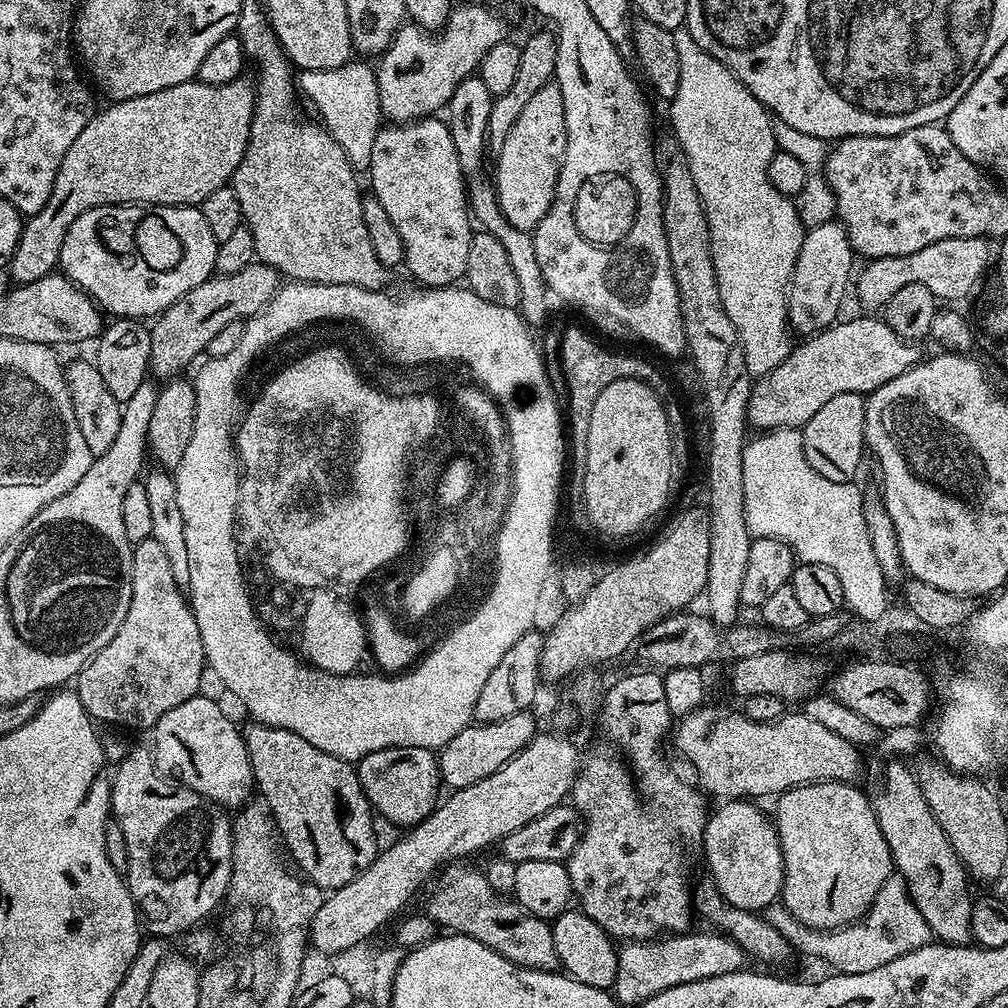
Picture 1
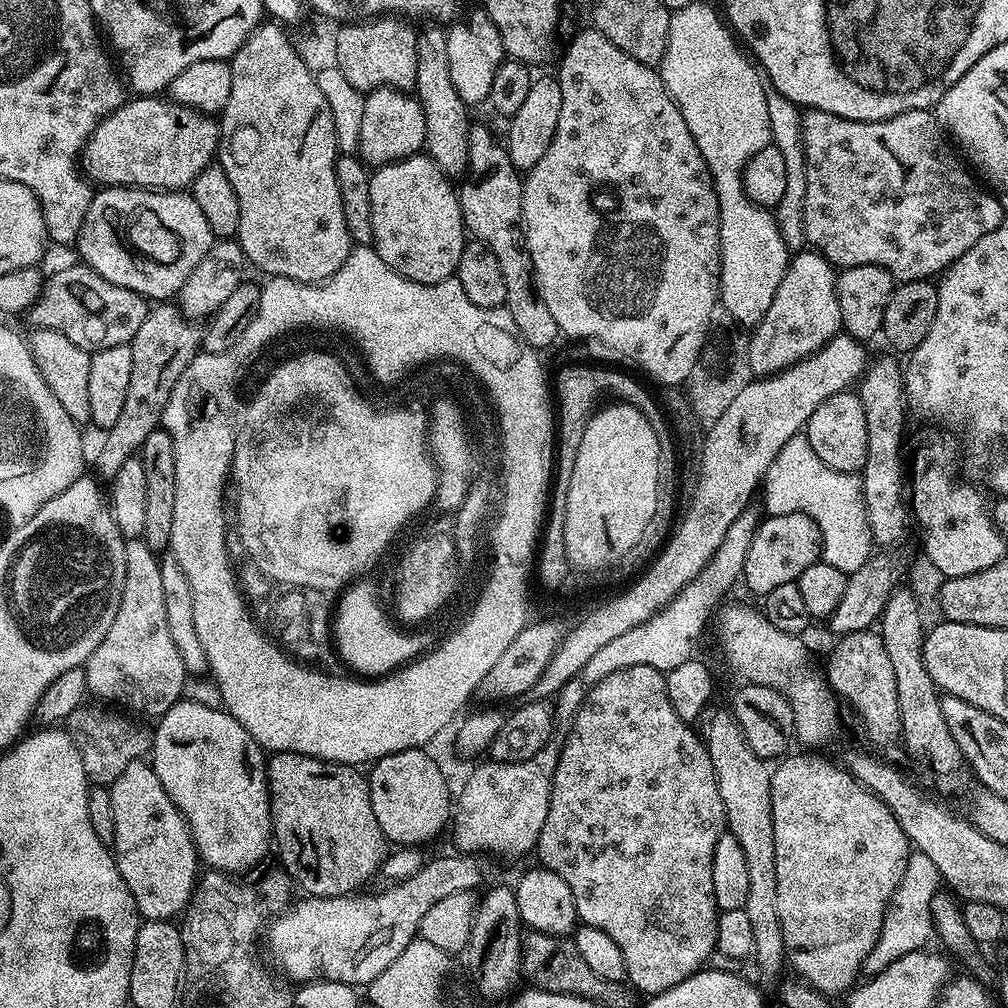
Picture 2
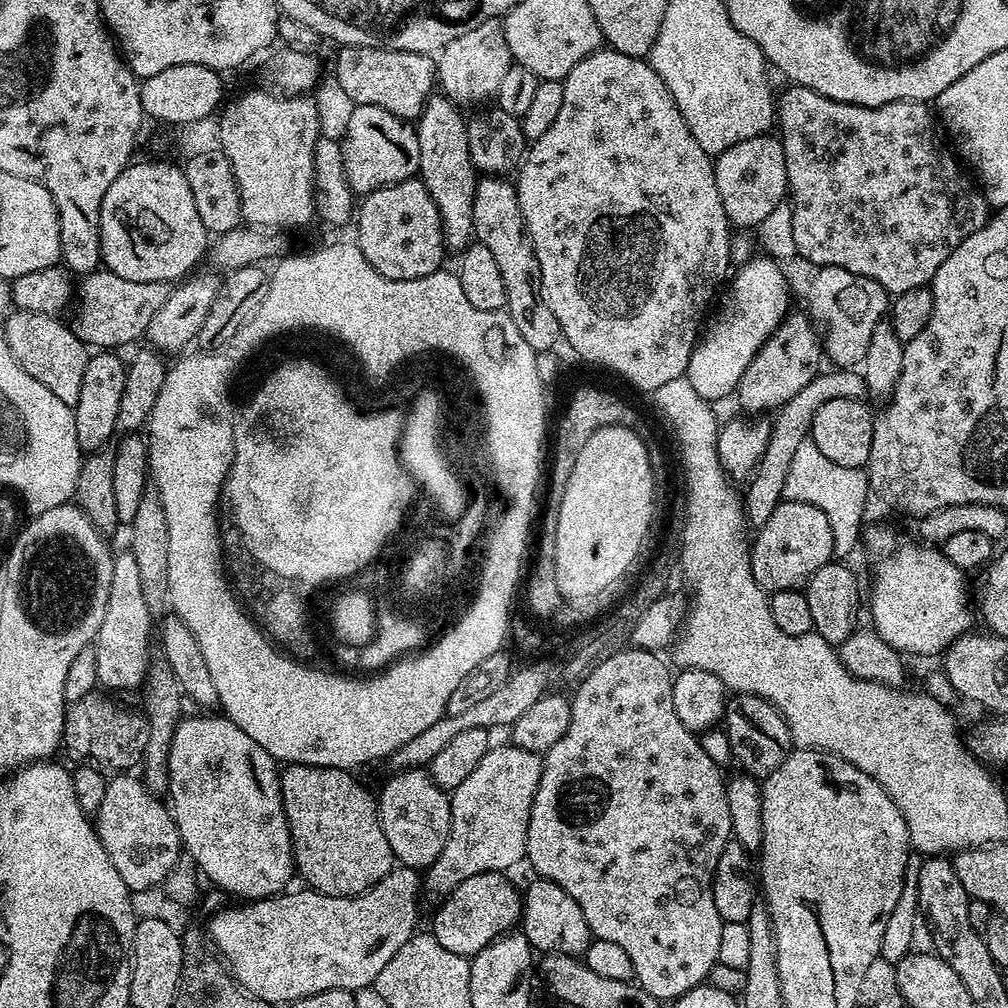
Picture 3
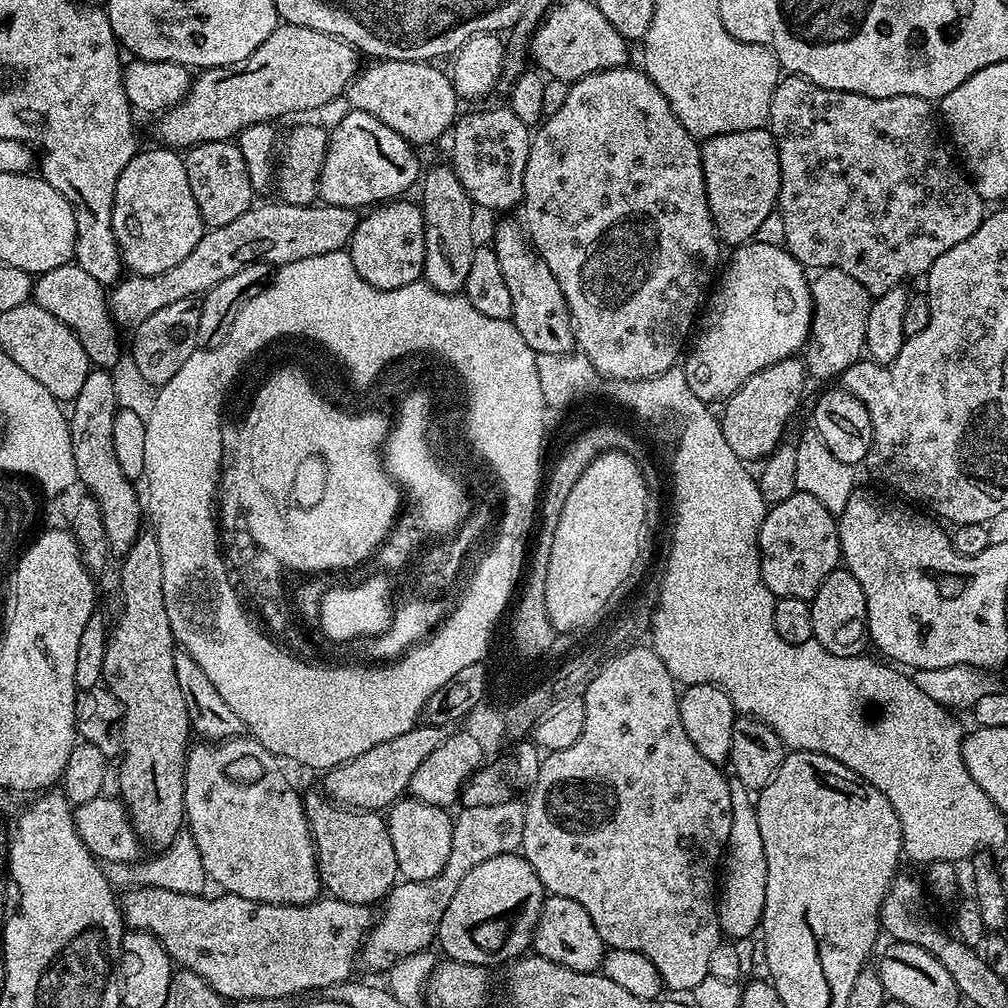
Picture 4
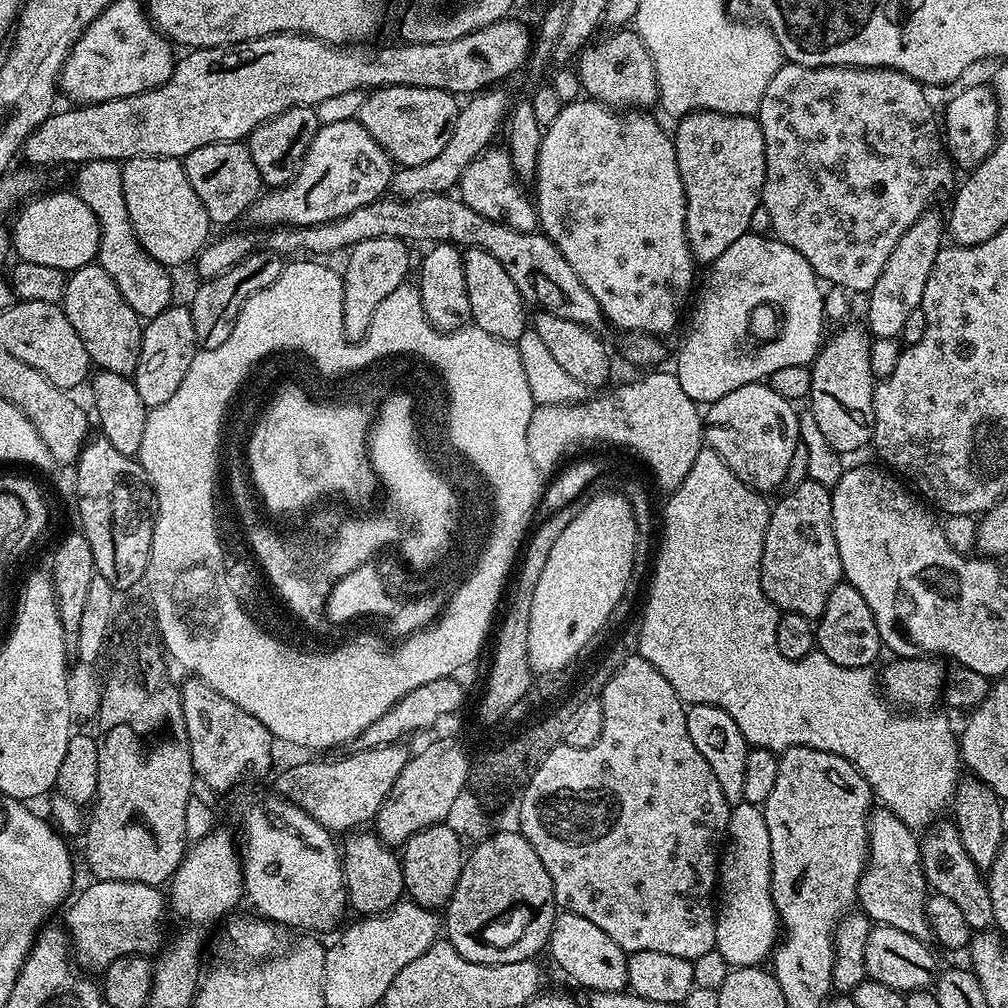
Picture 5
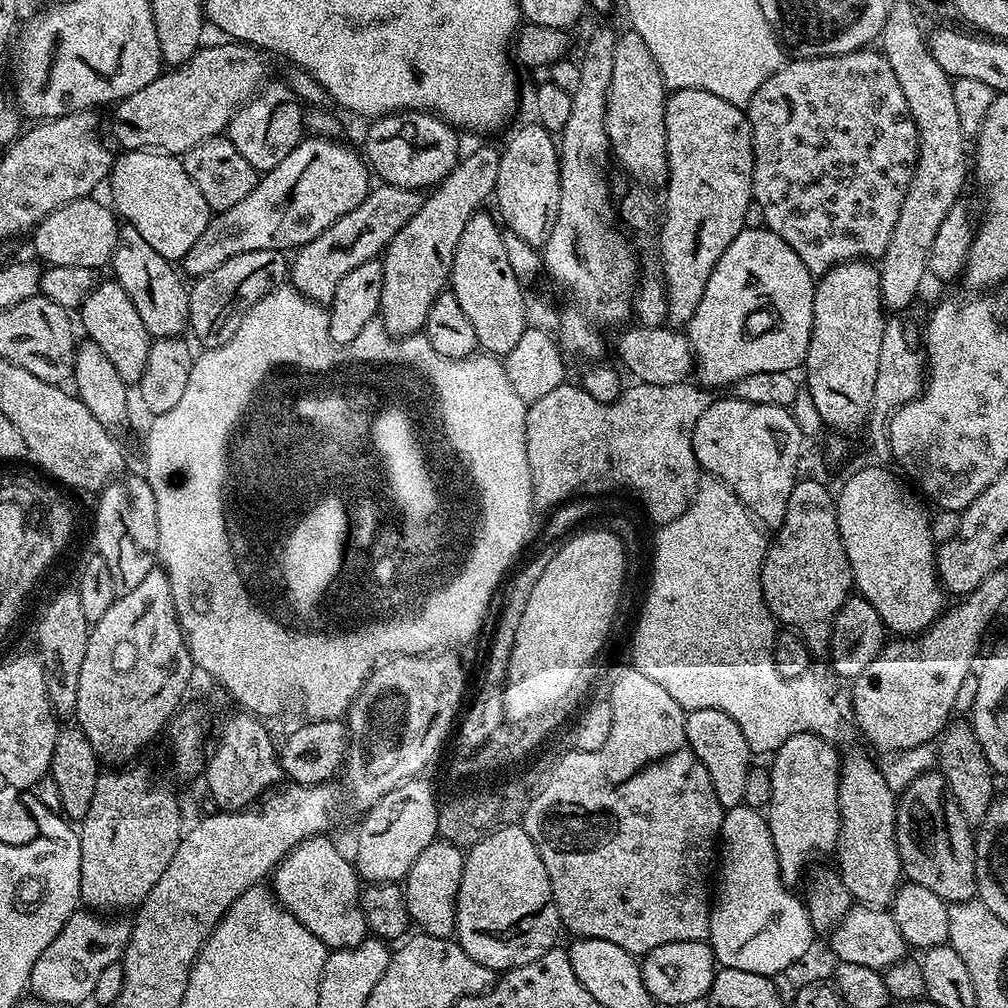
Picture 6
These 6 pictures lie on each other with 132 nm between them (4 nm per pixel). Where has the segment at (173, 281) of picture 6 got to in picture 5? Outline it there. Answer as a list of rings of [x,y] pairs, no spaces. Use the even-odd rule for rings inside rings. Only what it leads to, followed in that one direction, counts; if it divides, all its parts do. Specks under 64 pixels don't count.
[[[89,160],[75,169],[76,195],[94,210],[94,218],[100,223],[100,255],[98,262],[118,286],[122,298],[130,302],[136,315],[145,321],[154,319],[173,303],[172,276],[165,265],[160,264],[138,242],[130,214],[126,210],[126,198],[122,190],[121,165],[115,160]]]

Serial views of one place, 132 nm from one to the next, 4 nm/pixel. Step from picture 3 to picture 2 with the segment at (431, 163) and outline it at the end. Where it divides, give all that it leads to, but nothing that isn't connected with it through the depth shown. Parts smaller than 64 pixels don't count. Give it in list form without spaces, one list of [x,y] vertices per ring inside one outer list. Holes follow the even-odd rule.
[[[420,28],[416,33],[416,53],[418,70],[414,94],[426,114],[426,138],[424,148],[427,155],[439,165],[450,178],[463,177],[468,171],[468,120],[469,105],[465,104],[455,90],[450,76],[449,47],[447,31],[440,28]]]

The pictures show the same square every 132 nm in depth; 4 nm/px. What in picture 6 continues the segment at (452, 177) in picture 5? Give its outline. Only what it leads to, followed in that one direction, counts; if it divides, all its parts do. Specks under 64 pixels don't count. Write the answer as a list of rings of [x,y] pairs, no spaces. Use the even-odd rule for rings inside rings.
[[[381,183],[380,188],[373,187],[361,204],[354,206],[350,214],[342,214],[338,222],[334,222],[318,238],[314,238],[295,253],[290,264],[290,284],[308,300],[315,300],[325,306],[332,303],[334,289],[354,266],[362,266],[362,262],[377,259],[388,247],[388,243],[418,214],[424,196],[415,188],[399,188]]]

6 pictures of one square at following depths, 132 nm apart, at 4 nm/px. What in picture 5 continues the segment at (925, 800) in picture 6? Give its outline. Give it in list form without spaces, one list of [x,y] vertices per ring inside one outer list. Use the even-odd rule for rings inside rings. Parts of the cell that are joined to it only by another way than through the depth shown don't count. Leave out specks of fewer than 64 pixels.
[[[940,818],[919,837],[920,861],[931,891],[956,902],[972,930],[988,930],[994,924],[994,906],[988,896],[988,881],[982,870],[966,854],[960,832],[951,819]]]

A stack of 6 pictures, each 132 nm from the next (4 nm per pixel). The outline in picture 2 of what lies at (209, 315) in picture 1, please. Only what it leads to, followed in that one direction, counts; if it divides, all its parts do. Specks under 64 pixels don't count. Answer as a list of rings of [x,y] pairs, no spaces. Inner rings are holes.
[[[160,302],[149,307],[146,318],[142,318],[142,326],[138,326],[138,334],[134,334],[131,342],[134,366],[130,370],[130,386],[126,402],[122,405],[122,415],[112,428],[107,429],[104,449],[96,460],[97,466],[106,475],[115,475],[122,462],[133,459],[146,438],[150,438],[150,434],[161,427],[174,382],[182,378],[182,370],[186,370],[186,366],[190,366],[192,359],[201,351],[202,328],[196,324],[199,323],[189,319],[172,302]]]

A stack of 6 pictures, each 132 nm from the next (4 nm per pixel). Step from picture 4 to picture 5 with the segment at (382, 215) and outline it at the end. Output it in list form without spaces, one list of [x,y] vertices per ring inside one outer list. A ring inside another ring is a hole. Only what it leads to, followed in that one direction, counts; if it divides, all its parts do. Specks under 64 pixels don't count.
[[[393,236],[370,238],[352,245],[347,253],[348,265],[342,268],[342,336],[345,341],[355,342],[364,339],[372,325],[374,310],[378,310],[378,306],[382,306],[382,302],[386,302],[386,298],[390,298],[390,294],[394,294],[394,290],[398,290],[401,284],[409,279],[408,248],[409,245],[405,241]]]

